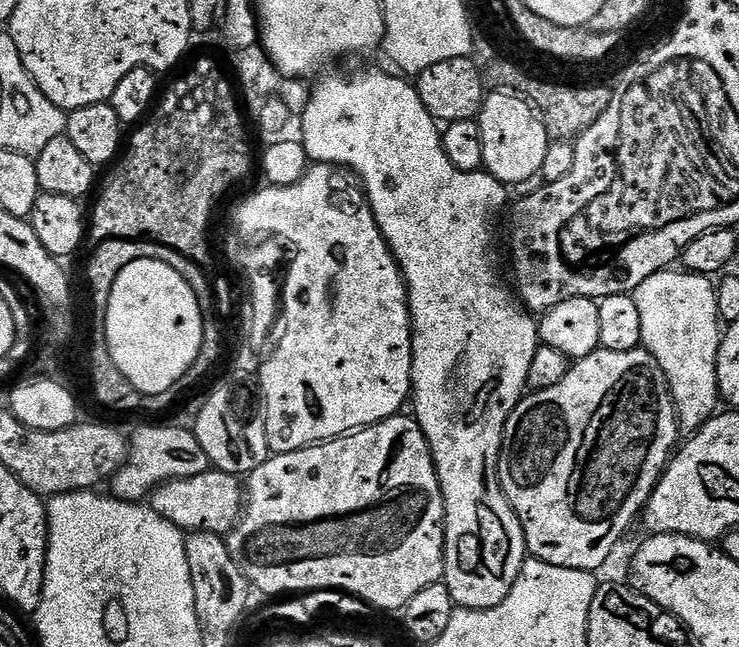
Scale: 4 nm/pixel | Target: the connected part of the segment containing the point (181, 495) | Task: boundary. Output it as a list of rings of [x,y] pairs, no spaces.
[[[215,470],[194,474],[193,477],[184,479],[167,480],[164,484],[158,485],[152,491],[150,497],[150,507],[162,518],[169,520],[175,528],[181,529],[188,534],[193,532],[213,532],[213,534],[221,537],[236,527],[236,522],[240,519],[245,503],[246,492],[242,487],[241,477],[231,476],[229,472],[218,472]]]

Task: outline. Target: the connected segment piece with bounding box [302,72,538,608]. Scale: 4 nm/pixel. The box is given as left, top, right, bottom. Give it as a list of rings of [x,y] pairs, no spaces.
[[[372,72],[369,76],[324,76],[316,84],[316,93],[308,100],[304,108],[304,136],[302,143],[309,161],[316,164],[335,164],[355,172],[360,178],[368,205],[376,215],[378,226],[384,235],[384,241],[396,259],[404,283],[408,289],[408,311],[412,313],[412,390],[411,407],[416,407],[414,419],[420,424],[424,437],[428,439],[428,449],[432,451],[432,461],[436,467],[436,477],[440,480],[440,489],[444,495],[444,575],[443,583],[450,590],[453,605],[462,608],[493,608],[498,606],[510,594],[518,574],[524,568],[524,561],[529,555],[524,537],[524,527],[517,518],[516,511],[510,506],[506,494],[500,485],[500,451],[504,441],[506,422],[516,405],[524,399],[528,388],[530,362],[538,347],[538,324],[533,313],[524,307],[517,293],[504,285],[500,277],[500,268],[496,265],[496,256],[492,253],[492,239],[496,236],[496,215],[507,209],[509,189],[500,180],[496,180],[488,171],[460,172],[446,158],[442,128],[436,119],[422,106],[418,98],[415,83],[408,84],[403,75],[391,76],[388,72]]]

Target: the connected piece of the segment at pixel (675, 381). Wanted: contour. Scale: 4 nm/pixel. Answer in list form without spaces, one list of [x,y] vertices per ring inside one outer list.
[[[665,270],[646,278],[646,282],[636,288],[634,299],[638,318],[642,318],[641,345],[662,366],[676,403],[676,417],[680,419],[681,429],[691,434],[717,415],[716,404],[721,403],[716,359],[722,339],[722,321],[716,305],[716,284],[707,276],[693,276],[683,270]]]

